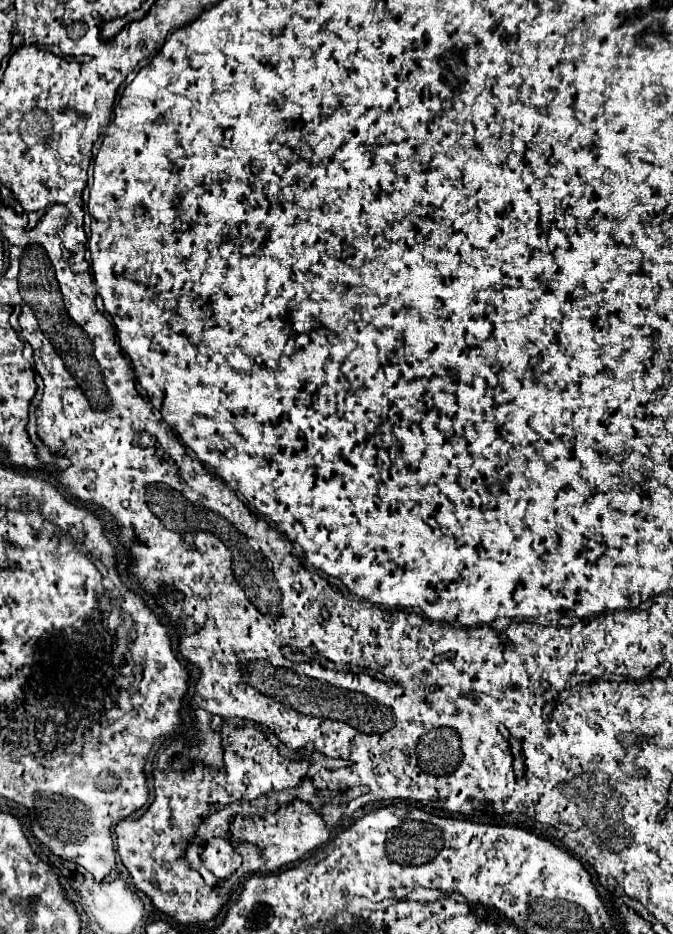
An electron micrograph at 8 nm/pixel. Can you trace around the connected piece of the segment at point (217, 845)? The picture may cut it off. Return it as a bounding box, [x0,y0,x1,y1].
[202,837,243,879]

